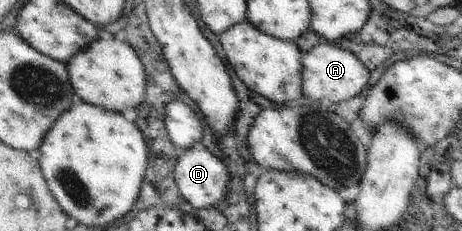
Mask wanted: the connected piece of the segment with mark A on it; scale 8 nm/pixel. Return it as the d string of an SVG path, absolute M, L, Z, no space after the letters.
M326 43L318 44L303 53L301 96L308 96L318 102L322 98L328 98L331 102L338 104L366 91L371 72L352 52Z

